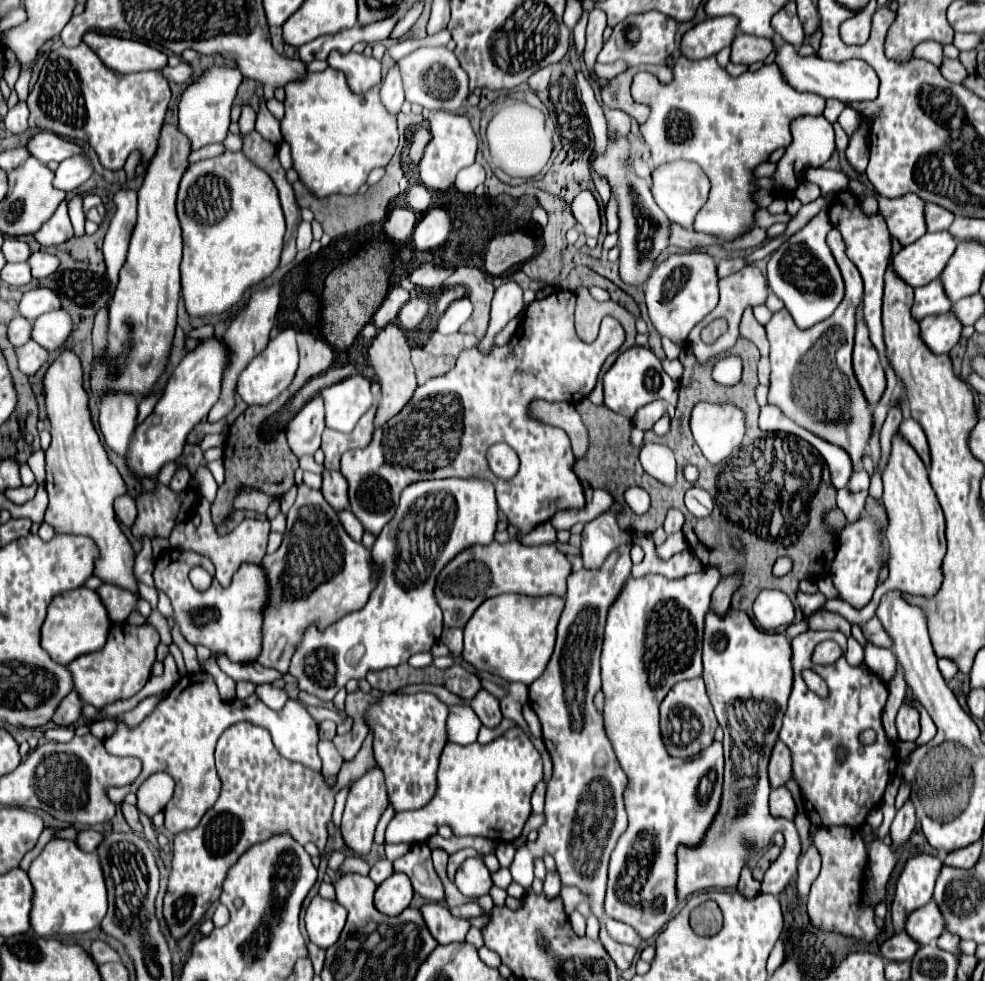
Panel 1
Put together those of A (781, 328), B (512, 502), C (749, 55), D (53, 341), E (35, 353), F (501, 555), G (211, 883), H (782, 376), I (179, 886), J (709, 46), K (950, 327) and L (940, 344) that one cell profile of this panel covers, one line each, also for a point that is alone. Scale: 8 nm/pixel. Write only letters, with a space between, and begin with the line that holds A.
A H
B
C
D
E
F
G I
J
K L

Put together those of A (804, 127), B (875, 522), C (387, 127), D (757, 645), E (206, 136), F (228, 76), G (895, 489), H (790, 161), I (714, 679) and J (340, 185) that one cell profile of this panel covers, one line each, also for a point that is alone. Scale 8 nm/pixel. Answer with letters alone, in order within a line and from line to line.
A H
B
C J
D I
E F
G

